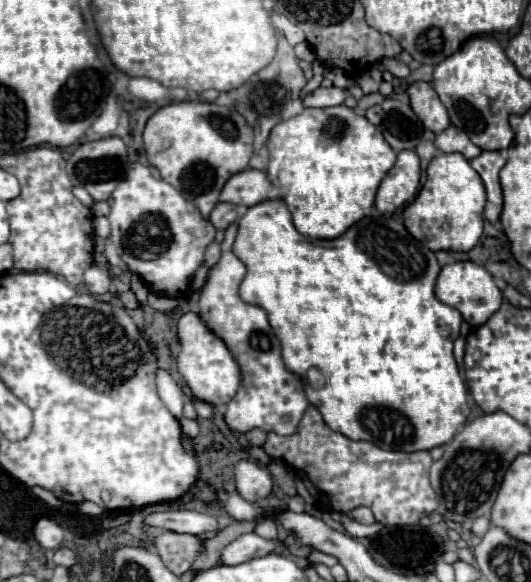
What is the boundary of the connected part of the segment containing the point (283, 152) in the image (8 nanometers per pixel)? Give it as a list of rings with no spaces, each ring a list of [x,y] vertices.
[[[317,88],[303,100],[303,106],[307,108],[295,118],[279,122],[263,143],[267,146],[265,167],[266,172],[269,172],[269,180],[279,187],[279,194],[293,216],[293,226],[307,238],[339,238],[347,228],[367,216],[369,208],[375,202],[375,192],[383,176],[391,170],[391,164],[395,164],[397,154],[387,144],[387,140],[383,140],[383,134],[365,116],[359,116],[355,110],[347,108],[343,100],[345,90],[341,88]]]

